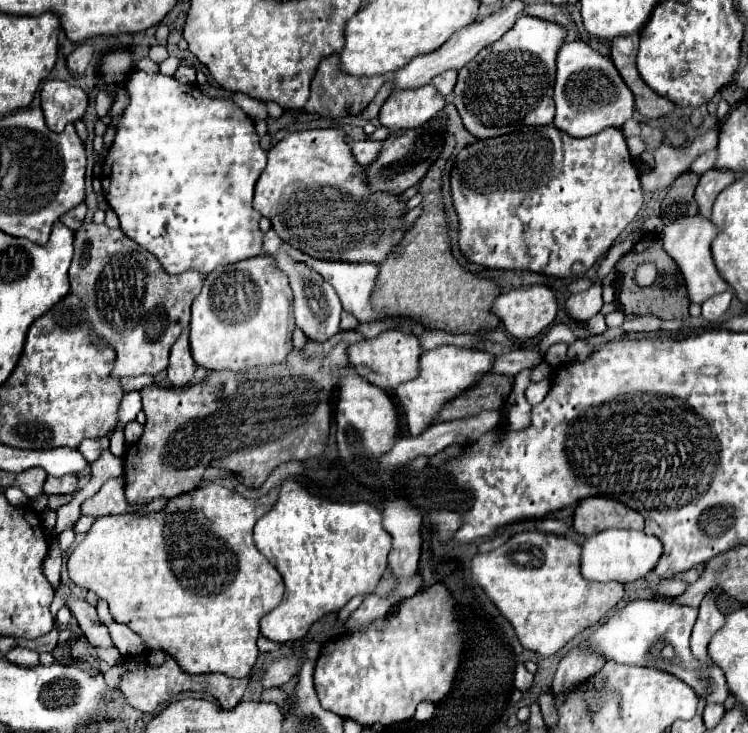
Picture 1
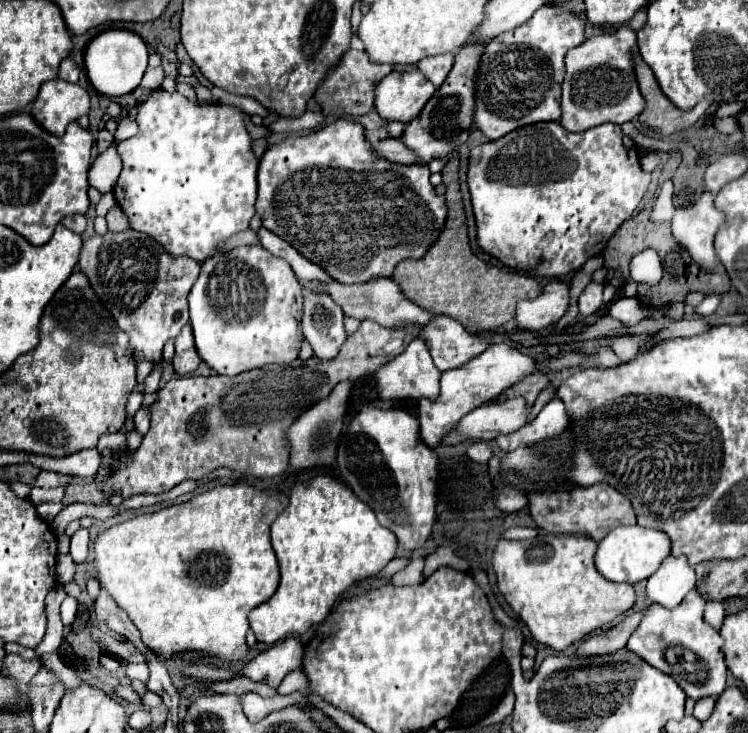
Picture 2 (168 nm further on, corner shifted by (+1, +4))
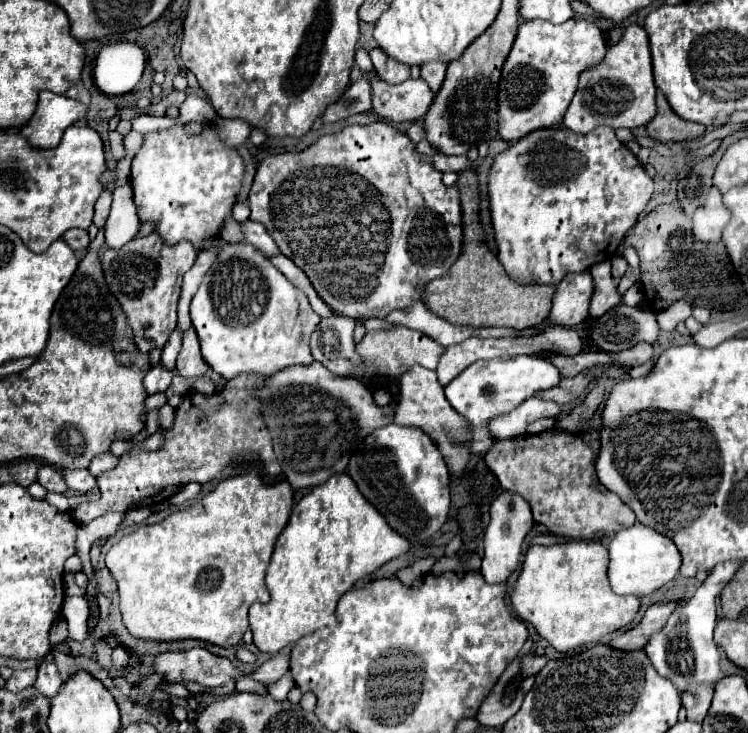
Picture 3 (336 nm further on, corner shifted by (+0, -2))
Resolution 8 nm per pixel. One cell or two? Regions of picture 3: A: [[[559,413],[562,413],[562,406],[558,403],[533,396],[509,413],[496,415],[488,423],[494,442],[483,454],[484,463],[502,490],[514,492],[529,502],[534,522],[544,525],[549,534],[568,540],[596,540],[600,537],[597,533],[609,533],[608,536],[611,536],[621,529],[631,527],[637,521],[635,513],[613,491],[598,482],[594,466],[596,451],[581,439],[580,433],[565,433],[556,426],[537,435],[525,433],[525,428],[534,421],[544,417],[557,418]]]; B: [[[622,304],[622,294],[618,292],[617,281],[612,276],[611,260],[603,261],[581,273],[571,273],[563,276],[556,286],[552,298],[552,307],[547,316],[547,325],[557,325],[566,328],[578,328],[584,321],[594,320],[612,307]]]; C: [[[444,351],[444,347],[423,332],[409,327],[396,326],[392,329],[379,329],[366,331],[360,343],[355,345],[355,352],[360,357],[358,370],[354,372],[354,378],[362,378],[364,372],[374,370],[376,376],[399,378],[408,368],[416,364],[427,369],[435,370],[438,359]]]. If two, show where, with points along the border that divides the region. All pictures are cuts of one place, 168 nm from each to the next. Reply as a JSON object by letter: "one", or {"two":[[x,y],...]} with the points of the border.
{"A":{"two":[[526,434],[515,438],[494,441]]},"B":{"two":[[588,269],[593,283],[593,290],[588,305],[587,317],[589,319]]},"C":"one"}

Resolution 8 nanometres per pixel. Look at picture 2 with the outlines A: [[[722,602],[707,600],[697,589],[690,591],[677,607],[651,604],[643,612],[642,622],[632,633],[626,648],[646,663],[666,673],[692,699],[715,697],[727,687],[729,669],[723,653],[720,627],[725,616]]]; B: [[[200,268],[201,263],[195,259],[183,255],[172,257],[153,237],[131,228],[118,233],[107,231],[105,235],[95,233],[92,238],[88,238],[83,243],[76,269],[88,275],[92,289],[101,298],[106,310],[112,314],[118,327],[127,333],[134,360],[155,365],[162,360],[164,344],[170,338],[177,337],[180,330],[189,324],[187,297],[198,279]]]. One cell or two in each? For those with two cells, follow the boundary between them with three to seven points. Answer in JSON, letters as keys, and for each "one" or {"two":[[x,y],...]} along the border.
{"A":{"two":[[707,600],[705,602],[703,618],[718,630]]},"B":"one"}

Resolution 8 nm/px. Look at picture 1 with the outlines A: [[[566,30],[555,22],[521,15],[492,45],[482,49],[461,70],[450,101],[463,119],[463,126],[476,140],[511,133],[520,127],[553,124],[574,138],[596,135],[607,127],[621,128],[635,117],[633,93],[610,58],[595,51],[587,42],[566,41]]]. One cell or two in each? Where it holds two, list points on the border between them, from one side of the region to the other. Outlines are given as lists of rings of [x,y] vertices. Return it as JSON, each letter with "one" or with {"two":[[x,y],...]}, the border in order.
{"A":{"two":[[565,40],[555,53],[555,74],[552,92],[555,109],[552,123]]}}

